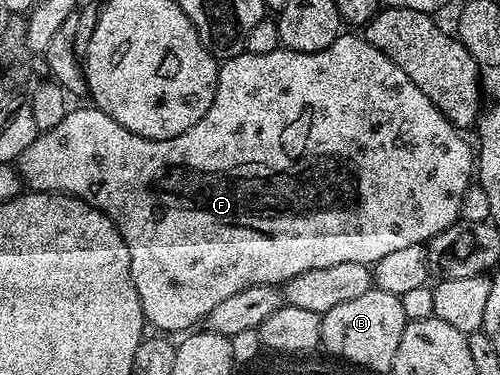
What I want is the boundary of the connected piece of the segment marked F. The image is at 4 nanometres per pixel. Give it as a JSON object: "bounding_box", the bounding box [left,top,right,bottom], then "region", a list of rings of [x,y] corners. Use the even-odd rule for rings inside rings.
{"bounding_box":[16,34,476,333],"region":[[[339,34],[338,40],[332,45],[328,45],[328,49],[316,53],[300,53],[299,51],[279,49],[272,53],[243,53],[225,60],[218,69],[216,97],[212,101],[208,113],[204,113],[204,117],[200,117],[200,121],[196,121],[196,125],[192,125],[192,129],[180,133],[180,137],[145,139],[139,135],[133,135],[128,129],[124,129],[124,125],[120,125],[120,121],[112,121],[112,117],[108,117],[108,113],[104,113],[99,107],[93,105],[75,106],[64,117],[64,121],[60,121],[60,125],[39,133],[32,141],[32,145],[28,145],[28,149],[24,149],[24,153],[16,160],[16,170],[21,182],[31,191],[49,191],[55,195],[74,195],[77,199],[83,199],[88,205],[103,211],[114,222],[120,237],[124,237],[124,241],[128,245],[132,281],[136,285],[136,293],[142,302],[142,318],[149,326],[151,323],[158,330],[155,332],[158,333],[170,333],[166,331],[186,333],[197,328],[205,320],[206,315],[212,313],[212,309],[216,309],[216,305],[220,305],[220,301],[225,301],[228,297],[232,297],[232,293],[240,293],[249,287],[281,285],[287,283],[292,277],[296,277],[296,273],[308,273],[308,269],[328,269],[328,265],[340,265],[344,261],[360,261],[367,265],[373,265],[380,261],[380,257],[388,257],[388,253],[396,253],[396,249],[408,249],[408,245],[416,245],[417,243],[429,244],[435,235],[439,235],[441,231],[448,229],[453,223],[459,222],[462,214],[462,195],[471,187],[472,176],[476,171],[475,152],[472,150],[471,144],[470,147],[466,144],[466,139],[462,136],[465,134],[455,127],[452,121],[448,121],[448,117],[444,117],[444,113],[440,113],[440,109],[436,109],[436,105],[432,105],[432,101],[427,95],[420,93],[420,89],[416,89],[412,77],[408,77],[408,73],[404,73],[404,69],[400,69],[400,65],[396,65],[388,56],[380,53],[380,49],[373,47],[361,34],[346,34]]]}

